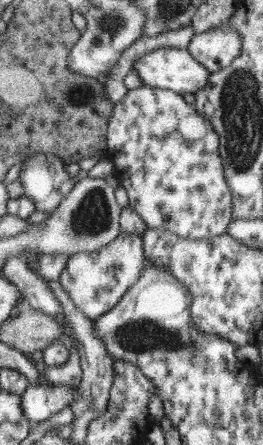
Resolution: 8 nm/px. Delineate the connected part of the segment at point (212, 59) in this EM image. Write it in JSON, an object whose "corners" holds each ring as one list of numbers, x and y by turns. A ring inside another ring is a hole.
{"corners":[[227,20,210,32,194,35,187,47,198,62,207,66,211,75,229,68,242,52,242,38,234,28,235,24]]}

